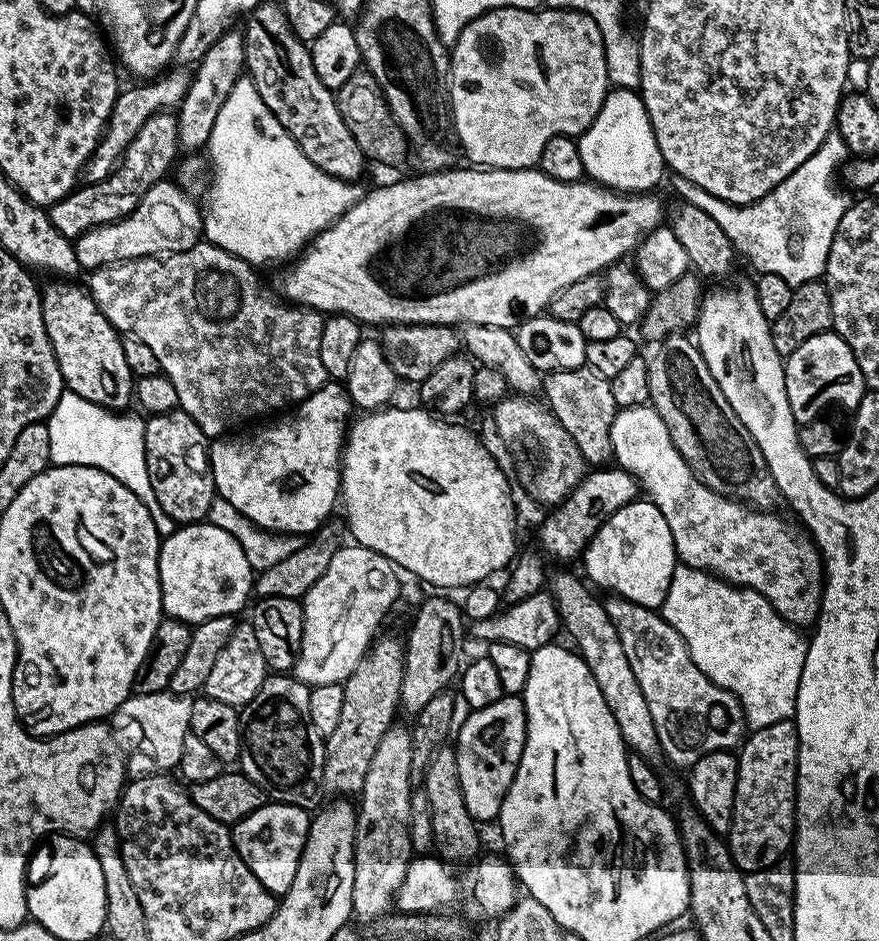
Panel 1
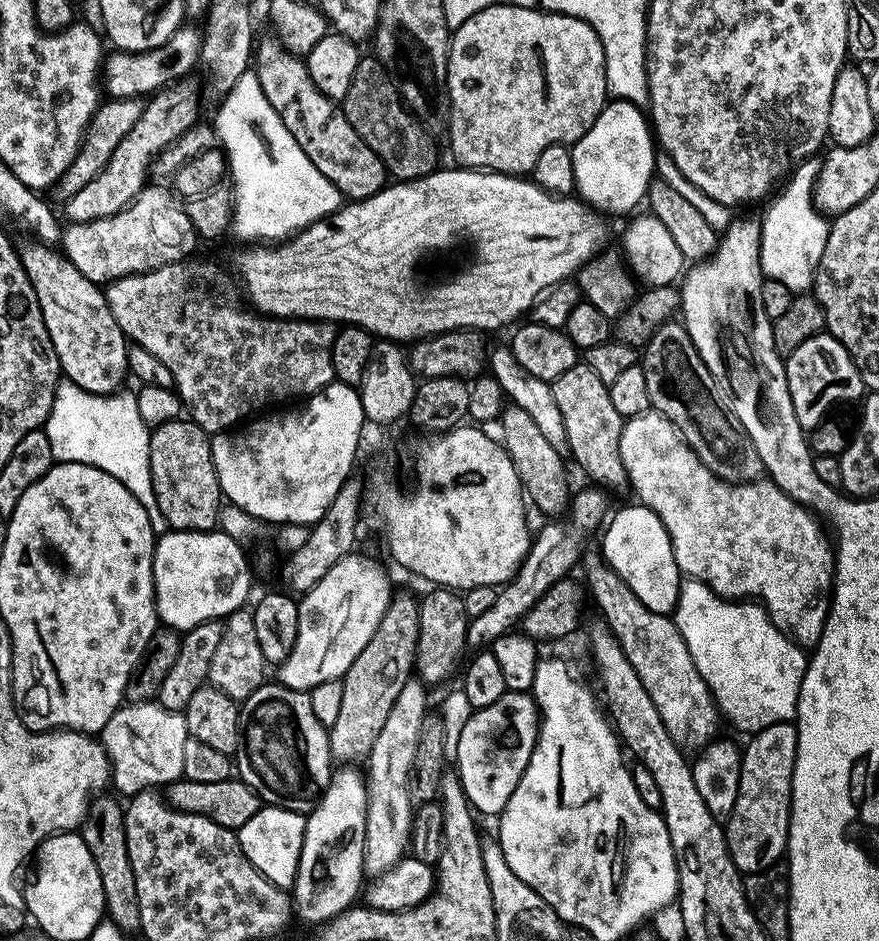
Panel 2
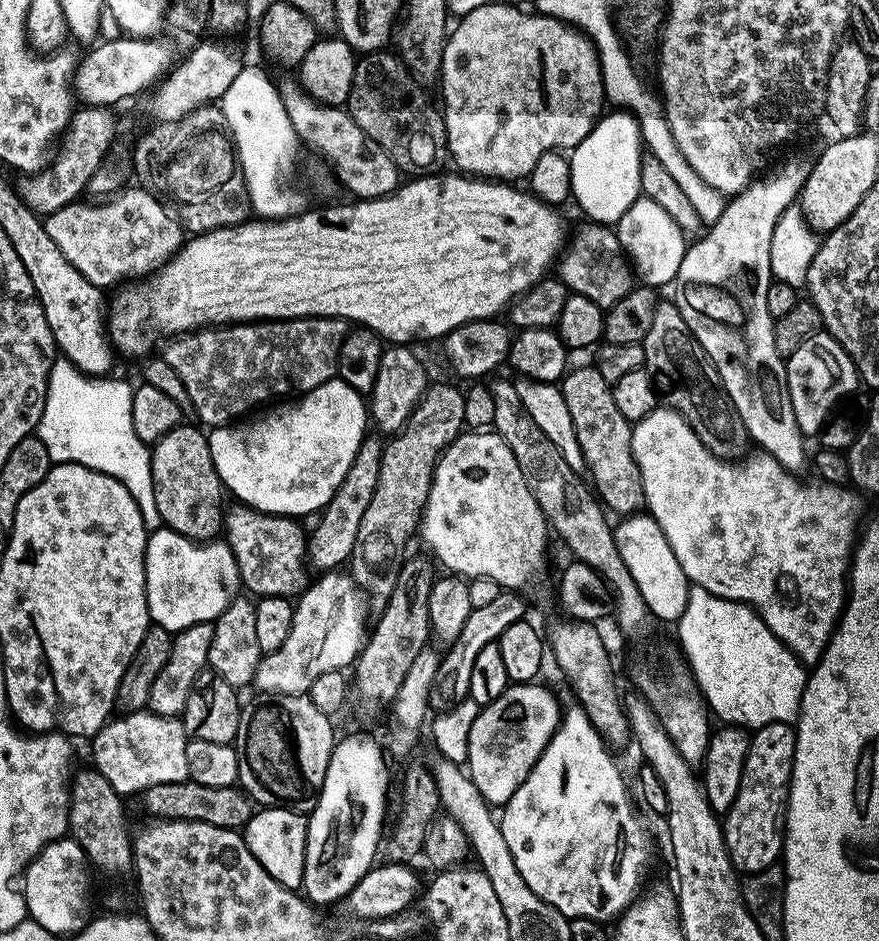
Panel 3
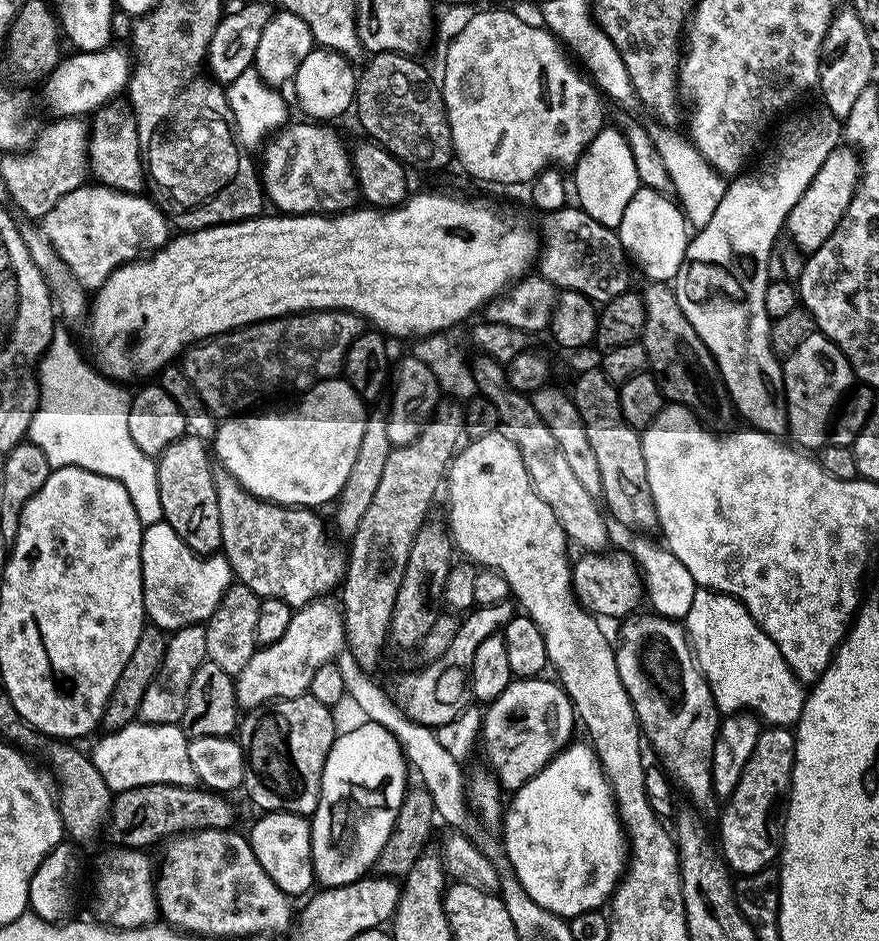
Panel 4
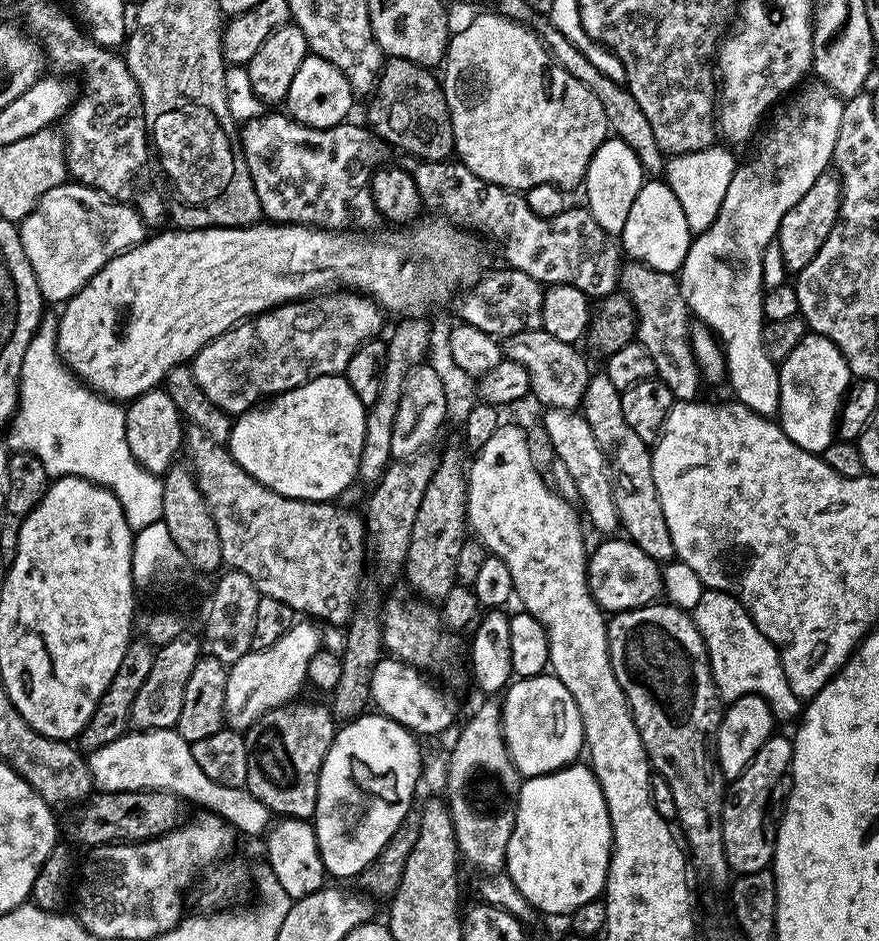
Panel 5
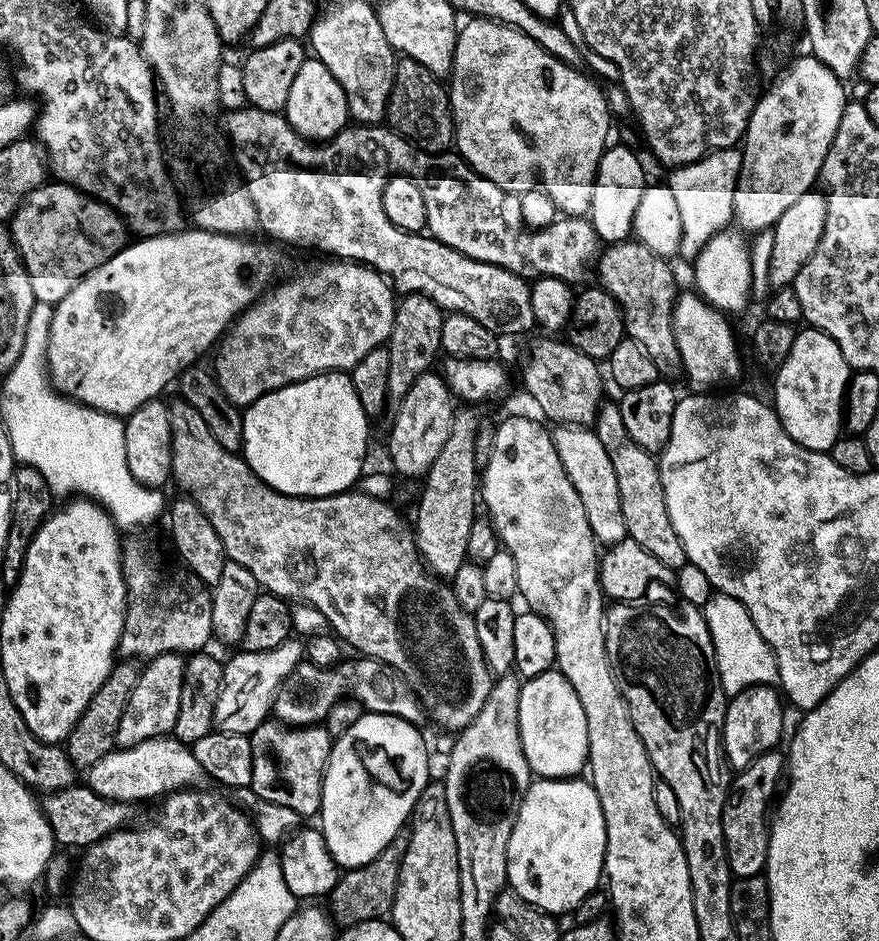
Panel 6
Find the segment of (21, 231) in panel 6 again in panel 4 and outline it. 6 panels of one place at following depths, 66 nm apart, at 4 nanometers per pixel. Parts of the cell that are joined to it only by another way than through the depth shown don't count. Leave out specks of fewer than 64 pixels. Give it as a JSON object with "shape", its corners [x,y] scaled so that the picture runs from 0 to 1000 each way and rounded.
{"shape":[[[97,198],[75,206],[75,210],[71,210],[71,215],[66,215],[66,219],[61,219],[61,223],[57,223],[48,235],[48,245],[55,260],[97,308],[114,306],[131,285],[180,267],[193,254],[193,235],[176,211],[167,213],[167,207],[154,204],[135,204],[133,200],[105,199],[109,200]]]}

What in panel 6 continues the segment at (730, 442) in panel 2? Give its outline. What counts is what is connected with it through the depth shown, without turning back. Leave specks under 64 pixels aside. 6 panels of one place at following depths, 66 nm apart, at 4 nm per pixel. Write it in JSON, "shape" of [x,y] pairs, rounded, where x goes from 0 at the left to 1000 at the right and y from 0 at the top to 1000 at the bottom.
{"shape":[[[722,253],[696,257],[684,267],[683,275],[676,282],[676,289],[683,292],[681,305],[695,312],[703,321],[710,335],[710,352],[713,360],[726,363],[744,380],[752,401],[772,401],[776,392],[771,363],[765,345],[765,335],[771,313],[769,293],[759,275],[737,265]]]}

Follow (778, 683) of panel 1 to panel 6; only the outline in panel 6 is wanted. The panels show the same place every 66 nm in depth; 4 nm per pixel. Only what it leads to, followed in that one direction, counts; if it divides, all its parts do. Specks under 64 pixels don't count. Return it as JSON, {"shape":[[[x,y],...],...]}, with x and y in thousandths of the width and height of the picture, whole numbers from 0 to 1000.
{"shape":[[[815,629],[799,643],[799,657],[808,670],[817,721],[821,725],[825,741],[835,741],[853,729],[882,728],[886,724],[883,696],[878,694],[871,678],[862,674],[862,665],[858,665],[858,657],[853,657],[844,640],[824,629]]]}

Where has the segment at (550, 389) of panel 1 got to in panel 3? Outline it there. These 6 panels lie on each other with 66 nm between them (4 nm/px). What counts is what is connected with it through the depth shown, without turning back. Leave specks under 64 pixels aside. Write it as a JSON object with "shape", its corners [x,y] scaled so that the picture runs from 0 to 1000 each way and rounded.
{"shape":[[[676,389],[654,391],[652,390],[642,403],[636,405],[635,411],[639,423],[644,423],[648,444],[653,444],[653,461],[658,461],[658,474],[664,484],[664,496],[668,505],[673,505],[672,518],[693,545],[702,544],[702,549],[705,550],[727,545],[734,539],[733,518],[728,496],[726,491],[721,491],[719,481],[719,451],[712,444],[708,444],[708,436],[703,436],[703,430],[699,428],[696,409],[689,406],[689,402],[685,402],[685,397],[680,397]]]}

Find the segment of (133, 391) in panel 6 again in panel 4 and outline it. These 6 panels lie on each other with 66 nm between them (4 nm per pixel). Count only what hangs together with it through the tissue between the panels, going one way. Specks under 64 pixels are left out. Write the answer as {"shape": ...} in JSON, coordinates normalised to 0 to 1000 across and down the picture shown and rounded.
{"shape":[[[478,204],[474,206],[465,207],[464,211],[458,217],[453,218],[451,221],[425,221],[422,219],[405,219],[395,225],[385,225],[381,227],[352,227],[348,230],[329,230],[327,227],[297,227],[290,230],[288,234],[272,234],[268,238],[245,238],[242,242],[224,242],[222,244],[209,244],[204,249],[205,251],[197,250],[190,259],[185,259],[182,265],[172,269],[158,276],[149,276],[146,281],[140,281],[137,285],[131,285],[125,291],[125,295],[121,295],[121,300],[116,300],[116,304],[108,307],[107,313],[102,319],[102,330],[98,336],[98,345],[100,344],[100,366],[105,369],[105,378],[102,374],[102,383],[113,394],[117,395],[125,404],[133,406],[146,406],[141,404],[159,404],[155,406],[164,406],[170,402],[176,401],[179,397],[187,394],[197,386],[196,383],[206,377],[210,372],[218,369],[221,366],[229,365],[233,361],[241,360],[242,357],[254,357],[256,353],[267,353],[270,349],[281,349],[284,344],[297,344],[299,340],[314,340],[317,336],[331,336],[344,332],[367,332],[370,329],[390,329],[394,332],[404,332],[406,336],[413,338],[424,350],[431,351],[437,354],[438,358],[447,359],[446,357],[469,357],[468,359],[477,359],[488,357],[491,354],[504,354],[506,351],[513,351],[518,344],[527,342],[531,336],[537,336],[547,330],[555,320],[561,319],[564,315],[569,313],[575,306],[580,302],[586,302],[588,298],[593,296],[602,288],[601,285],[606,284],[608,277],[612,272],[612,251],[609,245],[605,247],[592,234],[586,234],[578,225],[572,225],[569,221],[563,221],[560,217],[554,217],[551,213],[527,213],[523,208],[509,208],[505,204]]]}

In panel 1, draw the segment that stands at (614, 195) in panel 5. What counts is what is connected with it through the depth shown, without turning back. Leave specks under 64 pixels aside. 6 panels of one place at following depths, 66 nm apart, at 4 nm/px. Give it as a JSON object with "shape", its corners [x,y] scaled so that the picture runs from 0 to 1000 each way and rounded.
{"shape":[[[701,94],[693,97],[676,130],[659,146],[660,163],[666,188],[686,196],[699,204],[711,206],[737,206],[758,184],[758,175],[749,159],[735,113],[727,97],[718,94]]]}

